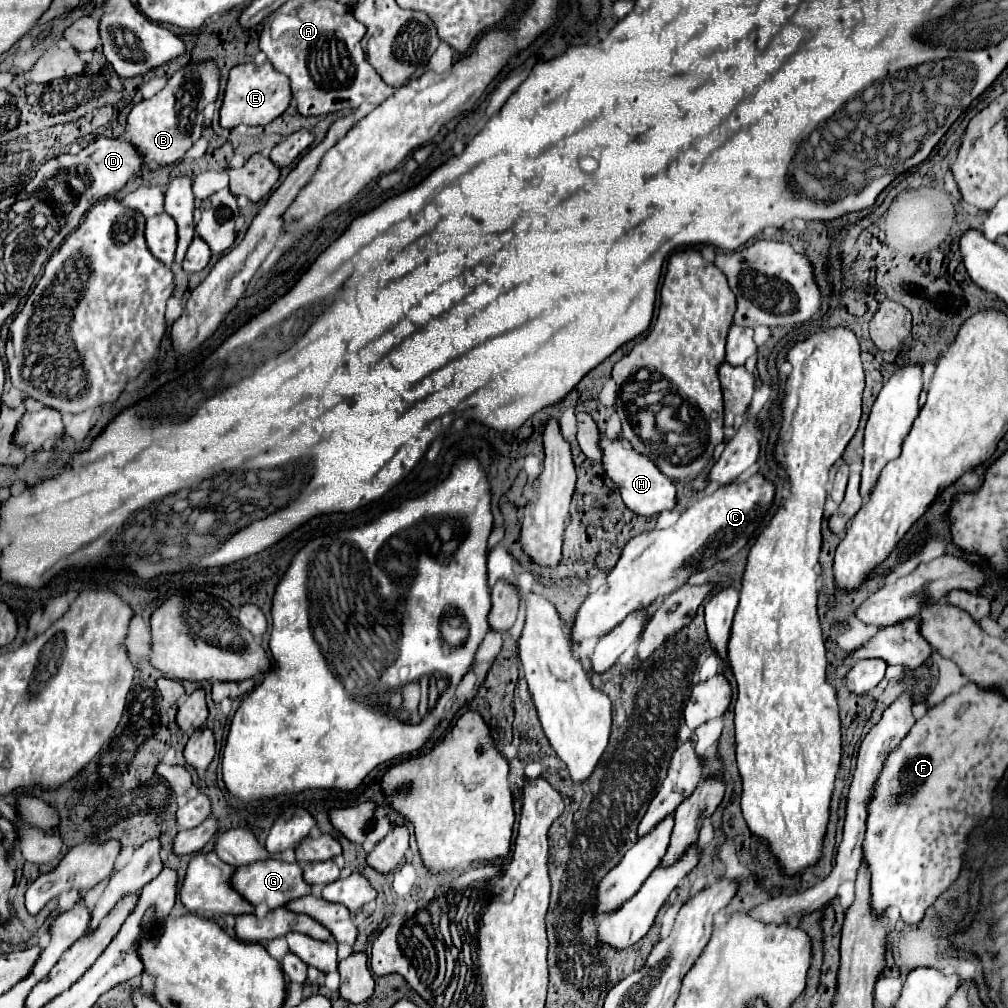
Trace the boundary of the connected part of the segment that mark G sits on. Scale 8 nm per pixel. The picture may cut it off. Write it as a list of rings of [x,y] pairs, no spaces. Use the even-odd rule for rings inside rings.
[[[280,859],[274,861],[262,861],[262,863],[252,863],[246,867],[238,867],[232,881],[230,881],[252,905],[260,905],[266,903],[268,909],[276,909],[276,907],[284,907],[286,903],[310,895],[310,885],[304,881],[304,873],[302,873],[302,865],[300,863],[286,863]]]

